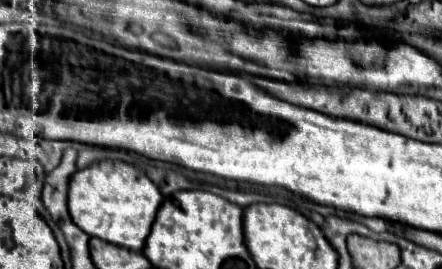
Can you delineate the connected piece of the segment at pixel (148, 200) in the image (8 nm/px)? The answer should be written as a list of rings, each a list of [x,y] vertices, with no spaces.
[[[96,162],[84,170],[74,172],[68,184],[68,212],[74,224],[88,236],[132,250],[144,248],[160,202],[160,190],[148,180],[148,176],[124,162]]]

